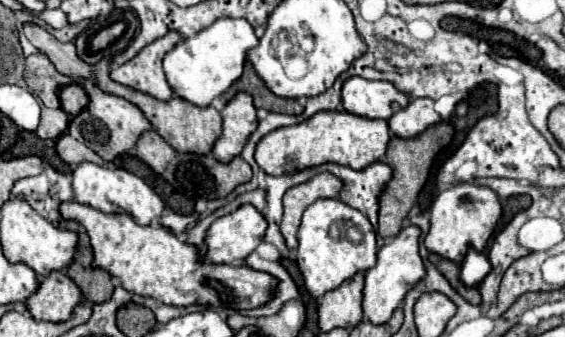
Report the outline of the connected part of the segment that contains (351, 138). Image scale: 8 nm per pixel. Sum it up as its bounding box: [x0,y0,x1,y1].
[256,111,390,175]

